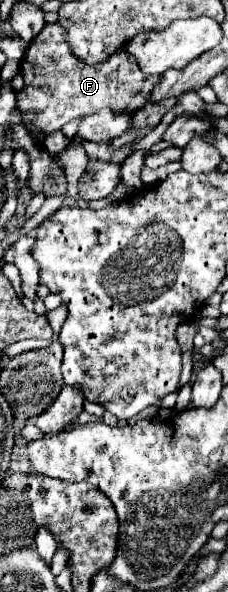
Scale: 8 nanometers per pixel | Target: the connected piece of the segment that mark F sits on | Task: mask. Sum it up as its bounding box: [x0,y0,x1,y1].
[17,22,159,134]

